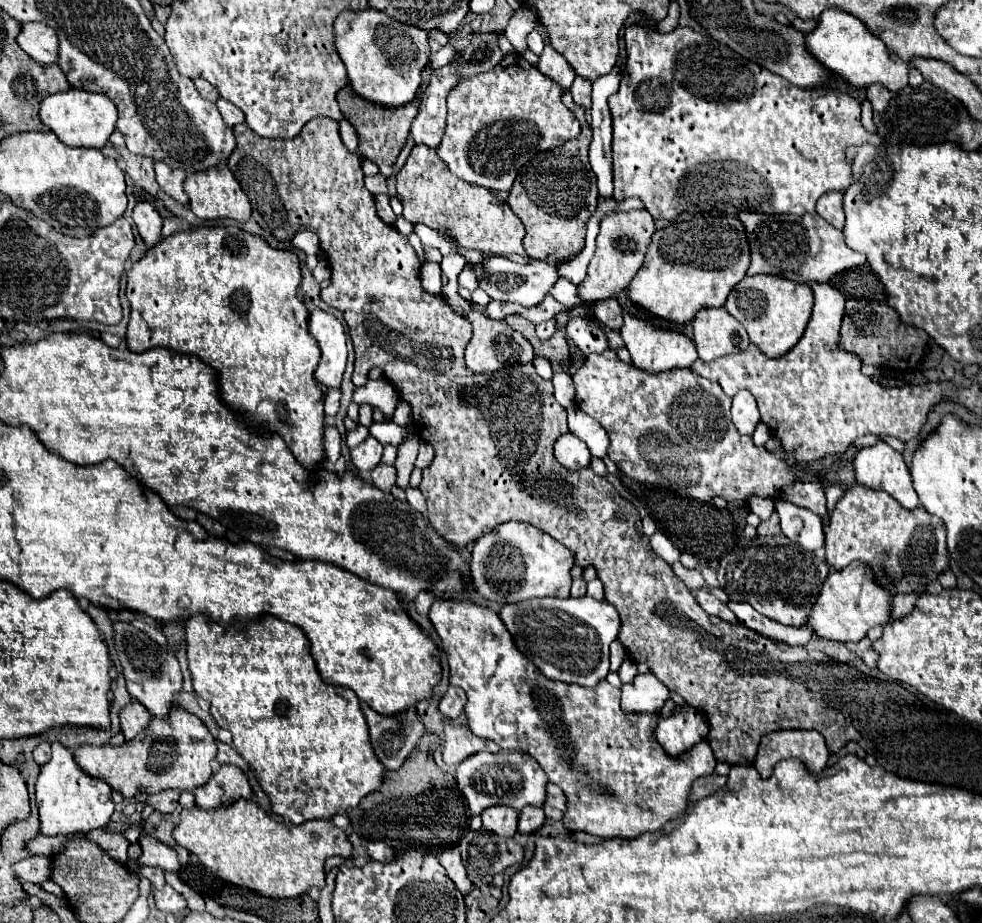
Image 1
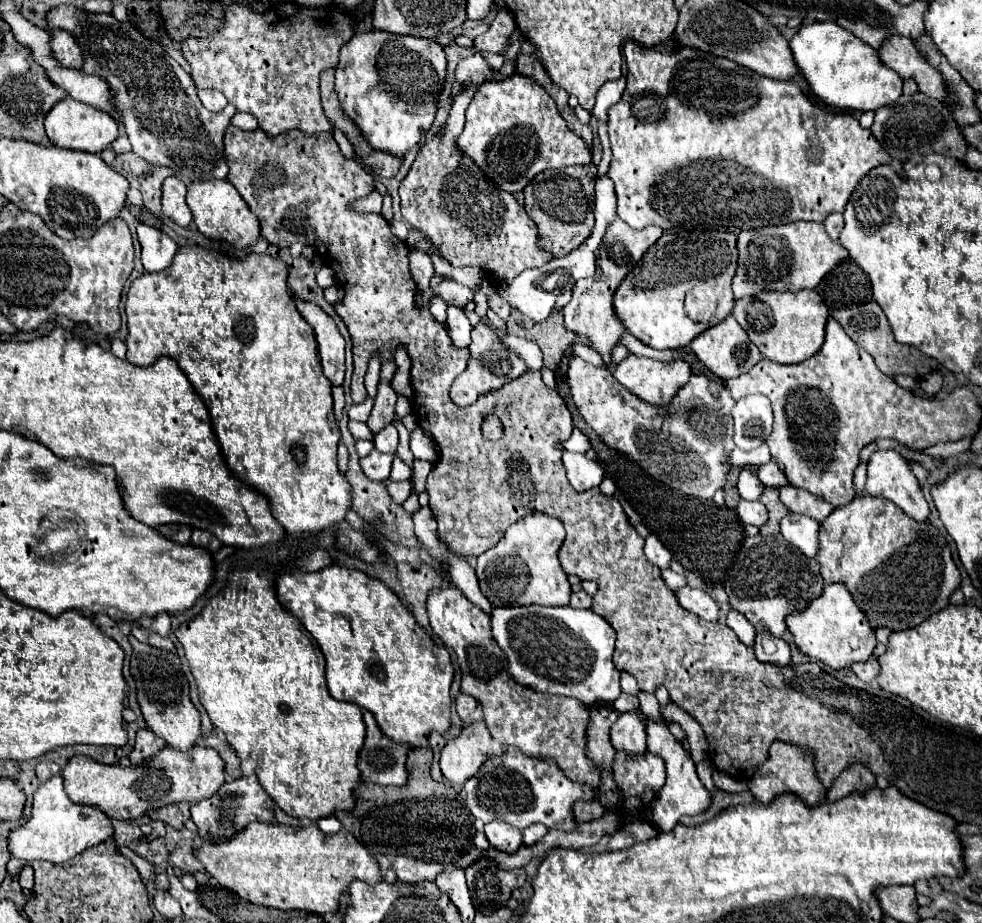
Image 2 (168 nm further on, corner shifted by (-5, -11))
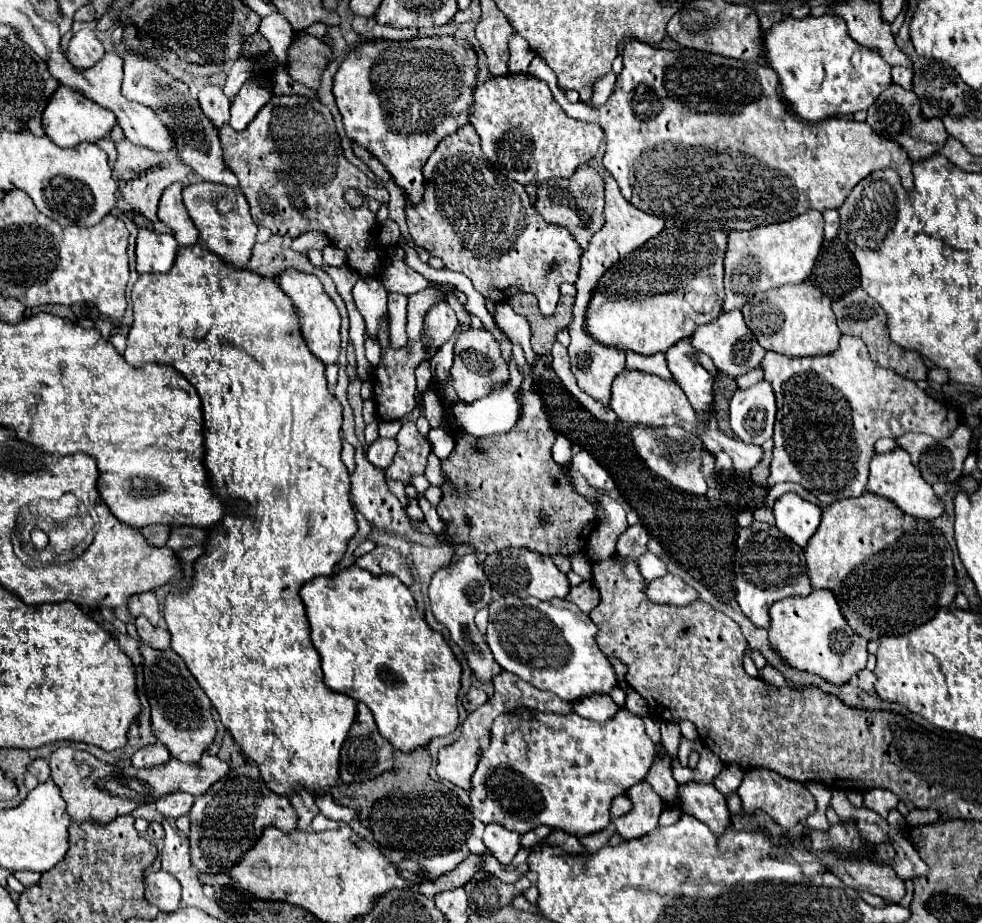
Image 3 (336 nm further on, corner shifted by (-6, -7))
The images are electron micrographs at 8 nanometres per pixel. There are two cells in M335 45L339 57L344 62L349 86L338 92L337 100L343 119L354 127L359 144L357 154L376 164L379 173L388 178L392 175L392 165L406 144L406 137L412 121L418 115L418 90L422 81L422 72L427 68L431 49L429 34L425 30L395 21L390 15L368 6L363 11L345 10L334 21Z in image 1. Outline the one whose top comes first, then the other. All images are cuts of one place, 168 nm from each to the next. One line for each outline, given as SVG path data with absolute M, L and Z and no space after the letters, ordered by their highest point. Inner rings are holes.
M368 6L363 11L345 10L334 21L335 45L339 57L344 62L349 86L359 97L386 108L397 108L415 99L422 81L422 72L427 68L431 49L429 34L425 30L395 21L390 15Z
M351 86L345 87L337 94L339 109L343 113L343 119L352 124L358 135L357 154L376 164L379 173L386 178L391 177L392 165L394 165L400 151L404 148L412 121L418 115L418 99L419 97L415 96L415 99L410 101L409 104L397 108L386 108L384 105L375 104L363 97L359 97Z

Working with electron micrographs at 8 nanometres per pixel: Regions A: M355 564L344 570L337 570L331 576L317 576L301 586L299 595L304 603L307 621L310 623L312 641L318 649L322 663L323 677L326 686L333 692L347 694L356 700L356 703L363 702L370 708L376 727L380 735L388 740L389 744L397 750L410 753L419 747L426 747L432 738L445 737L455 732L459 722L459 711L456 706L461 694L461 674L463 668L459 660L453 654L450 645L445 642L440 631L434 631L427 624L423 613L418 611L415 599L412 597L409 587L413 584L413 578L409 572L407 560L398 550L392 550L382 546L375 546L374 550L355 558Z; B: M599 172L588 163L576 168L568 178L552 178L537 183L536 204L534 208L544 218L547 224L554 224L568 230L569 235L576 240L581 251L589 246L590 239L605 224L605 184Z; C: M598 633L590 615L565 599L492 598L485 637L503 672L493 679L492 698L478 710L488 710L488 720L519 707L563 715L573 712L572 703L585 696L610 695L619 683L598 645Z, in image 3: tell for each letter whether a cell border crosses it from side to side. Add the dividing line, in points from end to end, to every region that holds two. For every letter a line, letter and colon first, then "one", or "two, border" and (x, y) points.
A: two, border (355, 562), (358, 566), (374, 574), (391, 573), (408, 587)
B: one
C: two, border (503, 671), (510, 671), (540, 690), (552, 692), (571, 703)

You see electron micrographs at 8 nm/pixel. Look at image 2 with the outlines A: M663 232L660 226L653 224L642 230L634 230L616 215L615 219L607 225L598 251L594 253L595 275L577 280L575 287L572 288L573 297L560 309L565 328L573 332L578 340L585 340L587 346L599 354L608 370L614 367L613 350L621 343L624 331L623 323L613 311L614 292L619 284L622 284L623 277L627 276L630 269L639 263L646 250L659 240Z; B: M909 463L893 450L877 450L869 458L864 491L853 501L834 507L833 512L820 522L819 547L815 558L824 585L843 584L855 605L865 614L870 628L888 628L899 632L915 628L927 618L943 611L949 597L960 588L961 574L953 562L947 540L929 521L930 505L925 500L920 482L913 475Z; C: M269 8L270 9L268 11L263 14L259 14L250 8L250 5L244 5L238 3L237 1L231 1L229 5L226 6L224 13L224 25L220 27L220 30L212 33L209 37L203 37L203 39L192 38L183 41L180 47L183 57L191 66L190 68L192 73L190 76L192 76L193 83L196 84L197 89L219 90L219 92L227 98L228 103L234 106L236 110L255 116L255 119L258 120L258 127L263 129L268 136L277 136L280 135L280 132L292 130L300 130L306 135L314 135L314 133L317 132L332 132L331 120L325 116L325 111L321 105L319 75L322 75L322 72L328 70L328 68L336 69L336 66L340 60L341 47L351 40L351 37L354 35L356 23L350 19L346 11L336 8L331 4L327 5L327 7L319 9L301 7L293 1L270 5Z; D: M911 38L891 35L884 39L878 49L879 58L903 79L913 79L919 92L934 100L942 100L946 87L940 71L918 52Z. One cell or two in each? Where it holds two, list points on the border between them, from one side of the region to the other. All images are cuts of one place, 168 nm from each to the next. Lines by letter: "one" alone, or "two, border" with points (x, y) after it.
A: one
B: two, border (864, 491), (871, 495), (886, 497), (912, 518), (927, 522)
C: one
D: one

